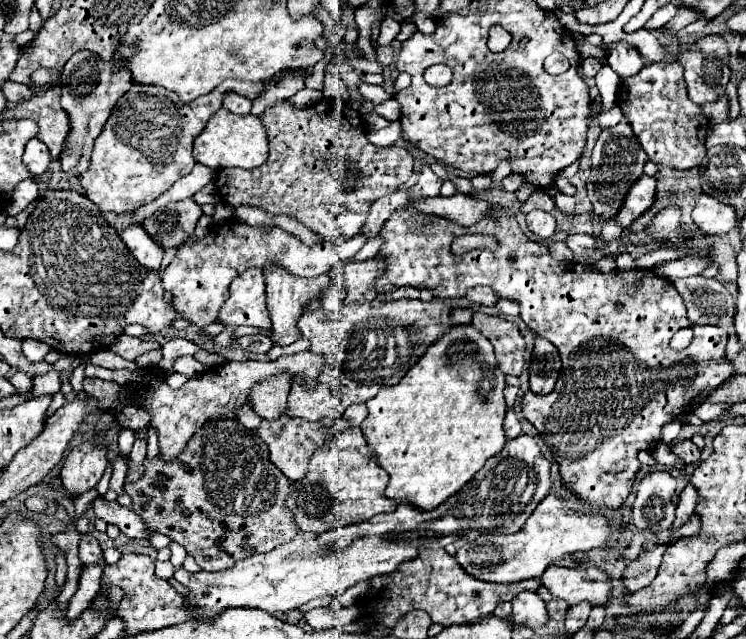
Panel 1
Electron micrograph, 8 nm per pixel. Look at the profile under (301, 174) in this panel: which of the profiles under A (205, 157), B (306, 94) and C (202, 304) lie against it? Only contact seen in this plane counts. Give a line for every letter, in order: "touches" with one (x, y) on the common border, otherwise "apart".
A: touches (267, 156)
B: touches (304, 106)
C: touches (339, 242)

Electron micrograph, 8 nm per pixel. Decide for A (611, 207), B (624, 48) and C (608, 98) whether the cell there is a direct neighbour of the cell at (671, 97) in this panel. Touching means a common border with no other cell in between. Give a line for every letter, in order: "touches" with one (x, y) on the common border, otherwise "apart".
A: touches (636, 137)
B: touches (635, 74)
C: touches (619, 92)

